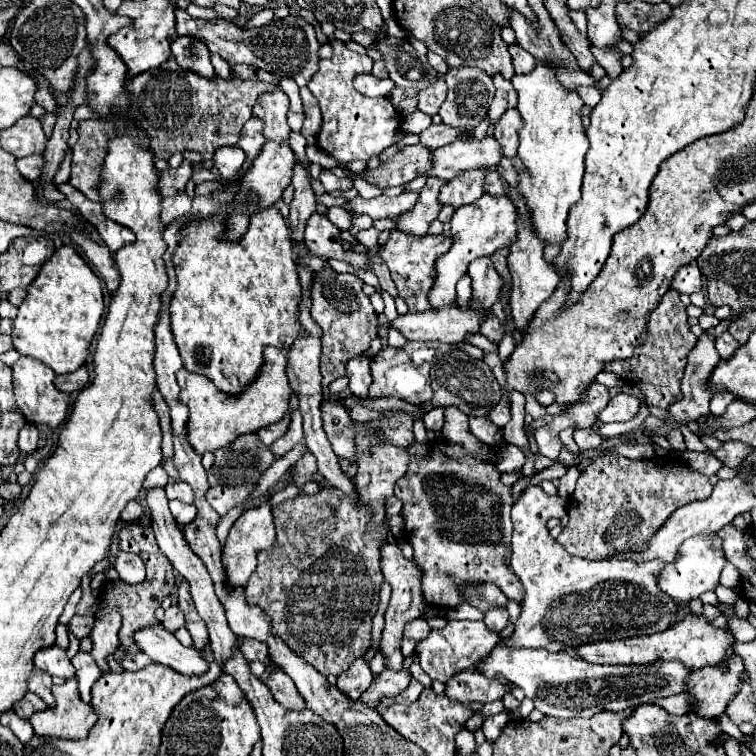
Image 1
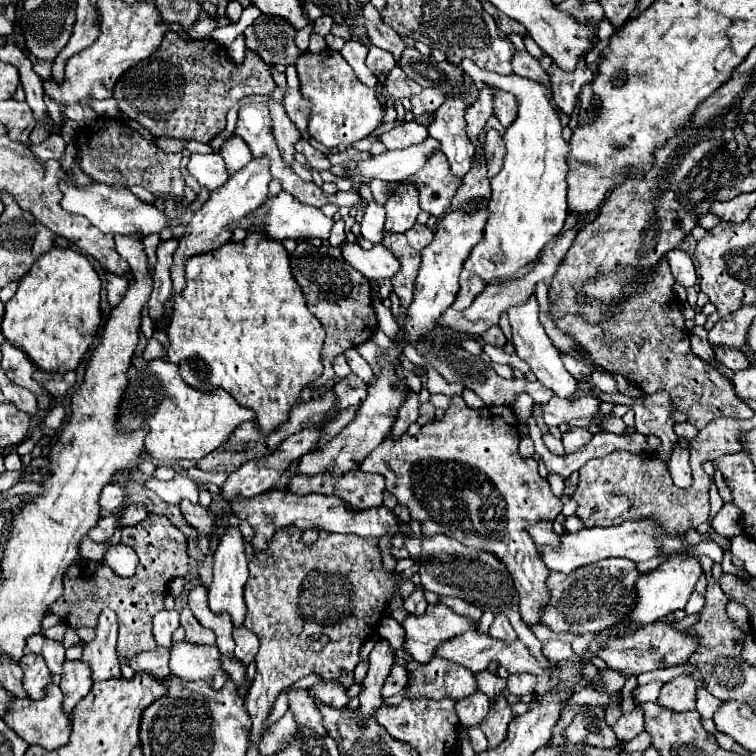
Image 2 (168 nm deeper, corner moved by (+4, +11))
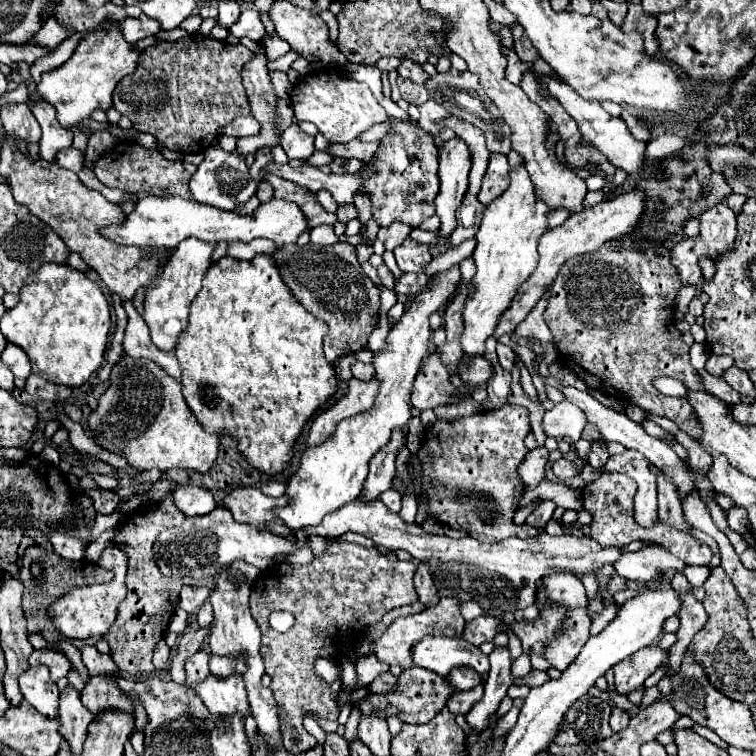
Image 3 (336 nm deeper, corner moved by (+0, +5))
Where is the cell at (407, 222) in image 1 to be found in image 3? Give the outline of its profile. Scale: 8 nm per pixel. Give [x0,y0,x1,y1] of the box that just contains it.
[377,222,411,250]

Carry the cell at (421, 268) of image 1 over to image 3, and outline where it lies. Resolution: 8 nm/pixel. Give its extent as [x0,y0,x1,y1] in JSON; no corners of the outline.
[393,238,431,272]

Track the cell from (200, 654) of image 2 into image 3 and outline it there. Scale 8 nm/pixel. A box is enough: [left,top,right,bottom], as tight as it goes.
[193,676,251,716]

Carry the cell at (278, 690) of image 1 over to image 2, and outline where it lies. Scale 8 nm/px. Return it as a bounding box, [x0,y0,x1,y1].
[287,690,325,734]

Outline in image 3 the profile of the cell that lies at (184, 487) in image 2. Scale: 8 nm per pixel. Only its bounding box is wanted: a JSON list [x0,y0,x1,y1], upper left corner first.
[173,486,217,516]

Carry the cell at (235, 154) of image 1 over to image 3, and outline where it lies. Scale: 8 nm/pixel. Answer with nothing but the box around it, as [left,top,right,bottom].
[189,142,257,210]

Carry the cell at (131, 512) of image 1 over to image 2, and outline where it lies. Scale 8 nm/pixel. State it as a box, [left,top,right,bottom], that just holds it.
[99,484,125,512]

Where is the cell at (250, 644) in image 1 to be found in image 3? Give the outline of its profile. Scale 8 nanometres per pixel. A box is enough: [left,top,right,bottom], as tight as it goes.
[209,656,245,678]

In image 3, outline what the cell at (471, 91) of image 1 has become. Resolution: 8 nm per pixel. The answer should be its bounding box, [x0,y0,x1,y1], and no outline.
[435,138,471,238]

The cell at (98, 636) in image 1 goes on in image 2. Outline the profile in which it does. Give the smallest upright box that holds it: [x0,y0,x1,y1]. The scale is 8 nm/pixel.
[81,608,121,682]

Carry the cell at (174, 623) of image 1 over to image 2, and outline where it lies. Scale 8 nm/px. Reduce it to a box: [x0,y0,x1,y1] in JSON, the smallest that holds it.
[153,612,179,646]

